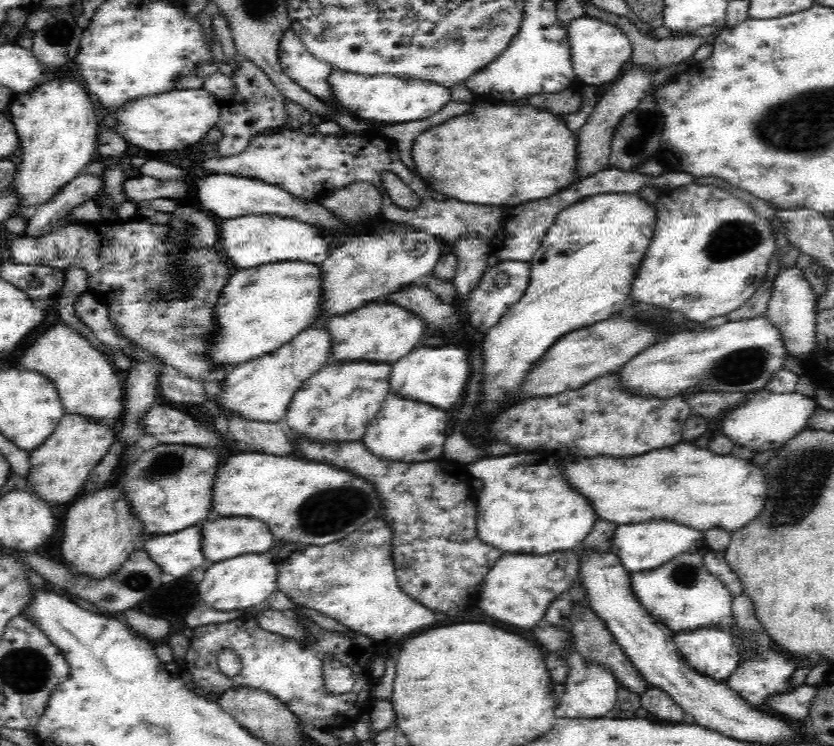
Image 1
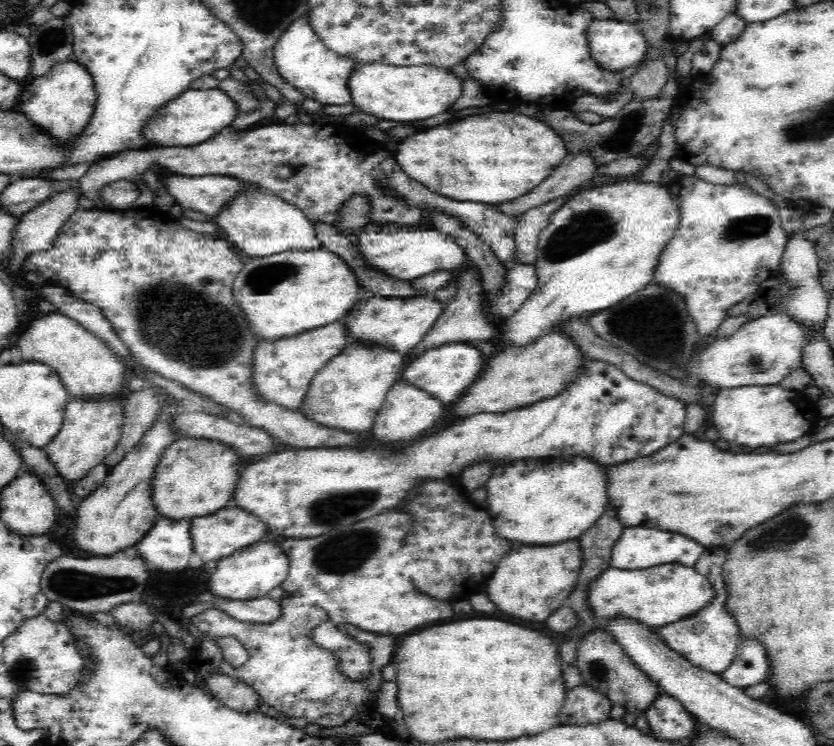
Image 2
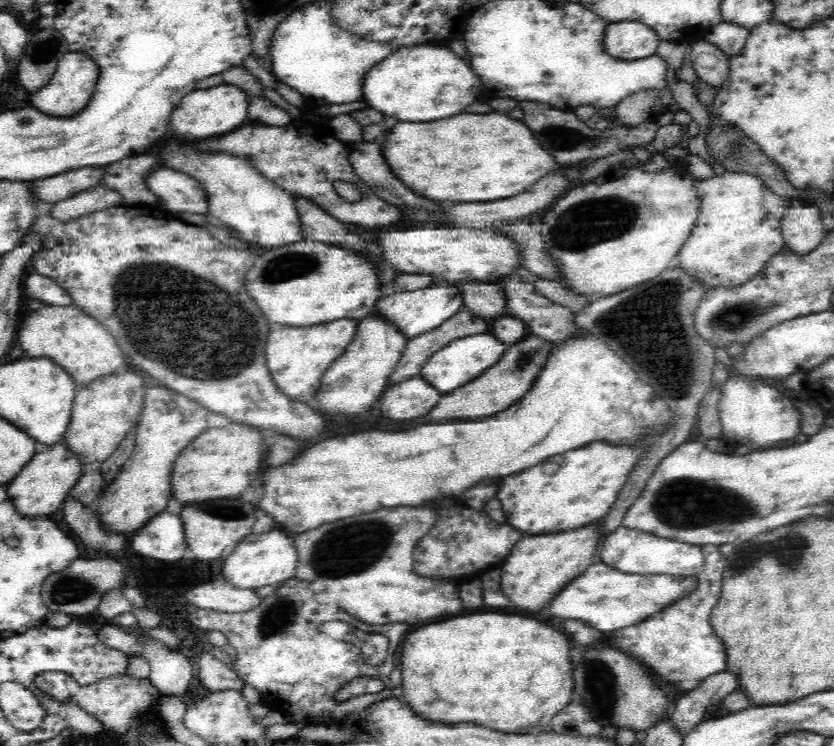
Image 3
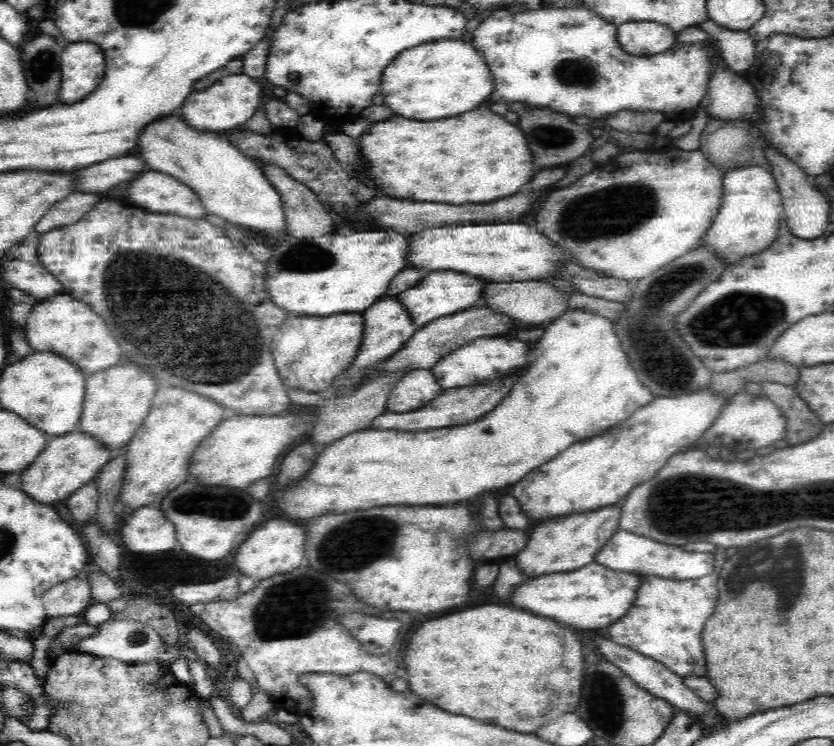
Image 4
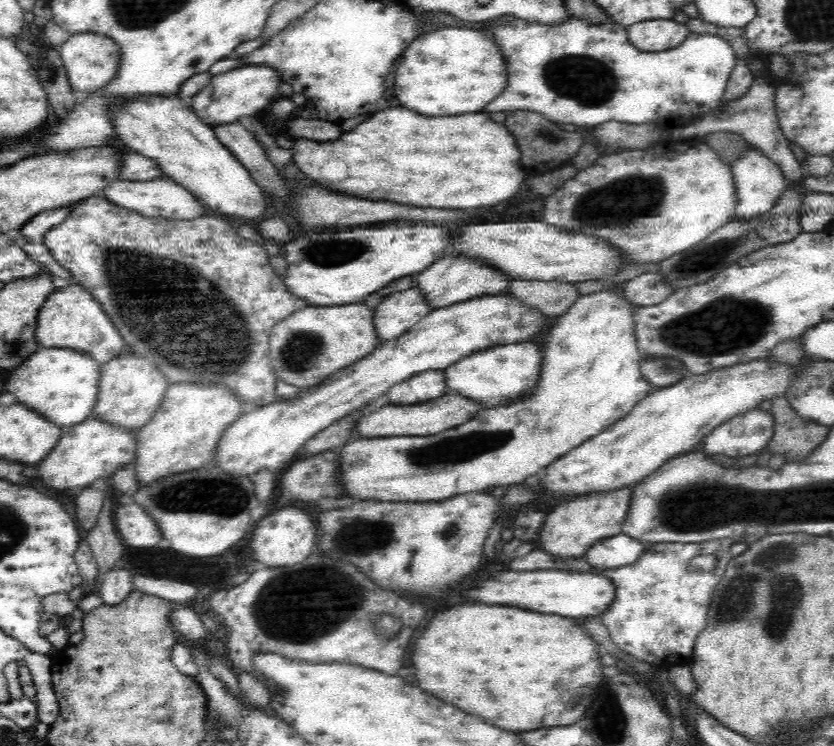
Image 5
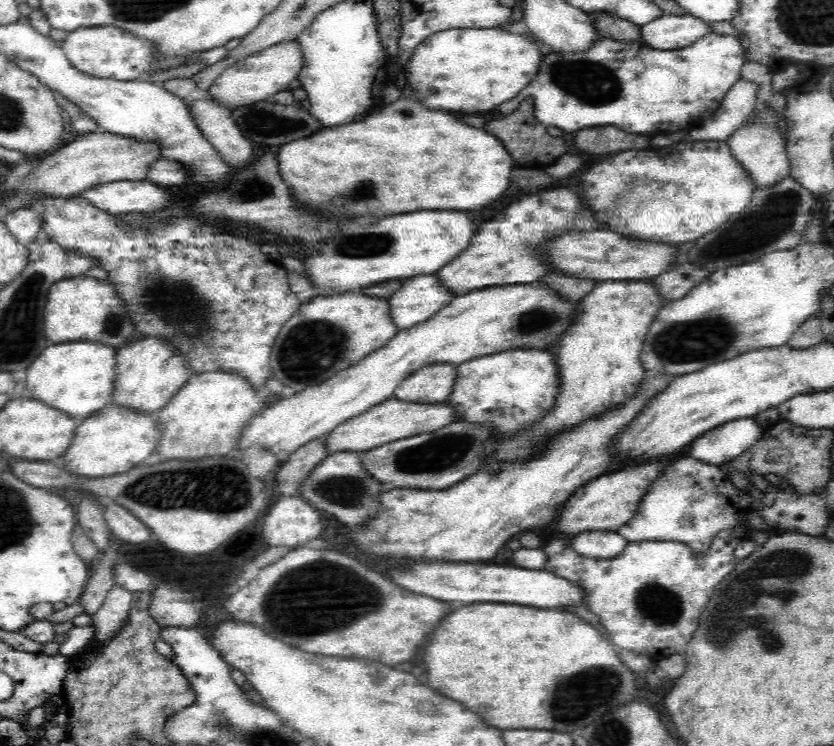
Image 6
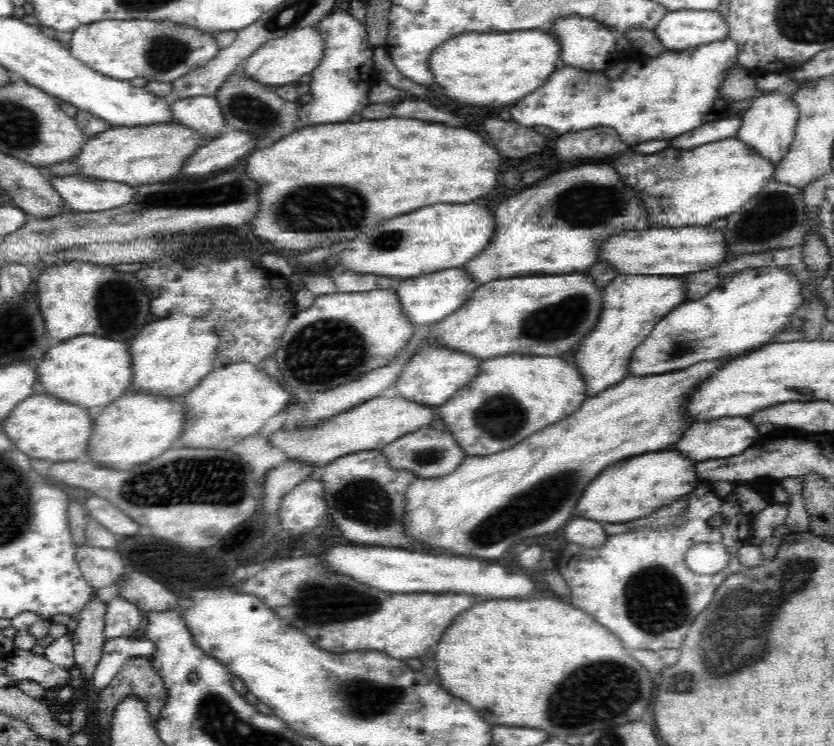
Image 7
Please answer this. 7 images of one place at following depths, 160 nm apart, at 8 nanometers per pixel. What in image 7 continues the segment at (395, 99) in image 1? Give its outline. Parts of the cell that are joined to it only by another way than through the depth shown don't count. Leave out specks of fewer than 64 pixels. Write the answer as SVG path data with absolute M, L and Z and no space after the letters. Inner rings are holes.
M545 30L507 33L470 31L438 46L429 58L436 82L452 100L470 106L512 104L541 87L560 64L562 47Z

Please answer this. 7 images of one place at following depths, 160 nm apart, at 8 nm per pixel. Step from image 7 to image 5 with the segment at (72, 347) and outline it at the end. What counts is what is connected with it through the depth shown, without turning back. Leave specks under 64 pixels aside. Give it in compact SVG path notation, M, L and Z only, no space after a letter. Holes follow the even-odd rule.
M42 348L8 376L6 390L16 396L19 404L35 410L56 426L67 428L90 417L97 399L100 367L89 354L79 350Z

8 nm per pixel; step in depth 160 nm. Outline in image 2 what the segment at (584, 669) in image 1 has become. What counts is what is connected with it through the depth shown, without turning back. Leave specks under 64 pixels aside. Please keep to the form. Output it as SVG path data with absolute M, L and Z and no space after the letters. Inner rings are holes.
M578 685L568 690L558 720L562 726L586 726L586 722L606 722L610 719L612 703L606 695L588 685Z

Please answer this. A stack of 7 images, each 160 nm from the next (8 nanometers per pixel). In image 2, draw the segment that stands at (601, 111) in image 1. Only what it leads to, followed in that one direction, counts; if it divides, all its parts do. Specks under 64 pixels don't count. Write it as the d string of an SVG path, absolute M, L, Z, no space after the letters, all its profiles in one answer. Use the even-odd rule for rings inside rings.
M588 151L582 154L568 153L556 170L553 170L554 174L550 174L550 178L546 178L546 182L538 186L538 190L532 190L530 194L526 194L526 198L518 198L518 202L504 202L494 209L517 218L527 210L576 192L582 182L595 175L597 166Z

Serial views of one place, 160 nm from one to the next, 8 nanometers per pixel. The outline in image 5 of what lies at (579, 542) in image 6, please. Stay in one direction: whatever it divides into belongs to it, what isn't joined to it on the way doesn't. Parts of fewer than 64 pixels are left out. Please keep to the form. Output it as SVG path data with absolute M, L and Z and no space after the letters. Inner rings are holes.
M621 533L591 545L584 557L598 569L618 569L637 562L645 549L647 544Z

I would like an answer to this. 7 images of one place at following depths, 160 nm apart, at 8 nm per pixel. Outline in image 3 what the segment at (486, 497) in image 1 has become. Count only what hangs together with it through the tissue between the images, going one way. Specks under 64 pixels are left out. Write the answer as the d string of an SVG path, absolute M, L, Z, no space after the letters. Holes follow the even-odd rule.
M672 414L670 422L662 424L658 430L652 428L642 434L634 444L609 444L602 440L588 442L562 453L562 464L558 466L552 466L548 458L520 474L504 478L498 488L498 500L502 502L508 524L528 536L534 536L576 531L604 518L618 500L620 490L628 481L630 472L636 468L636 463L673 427L674 419L675 414Z

